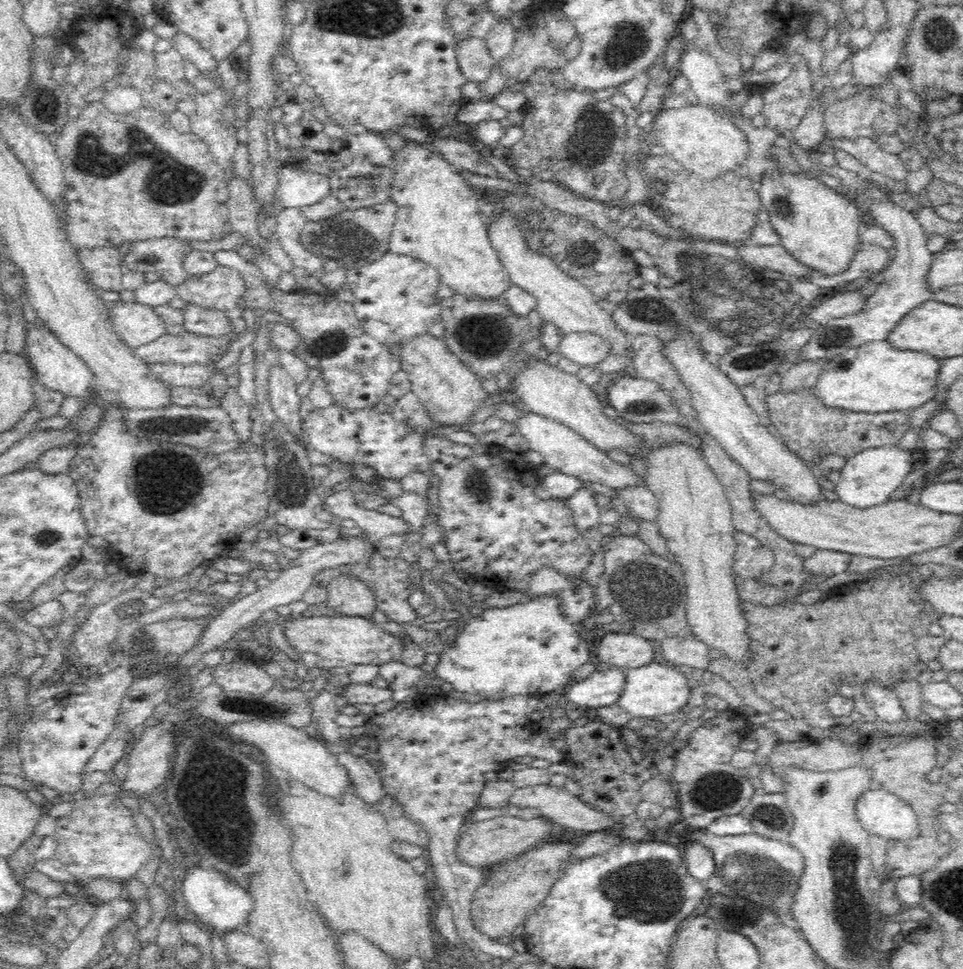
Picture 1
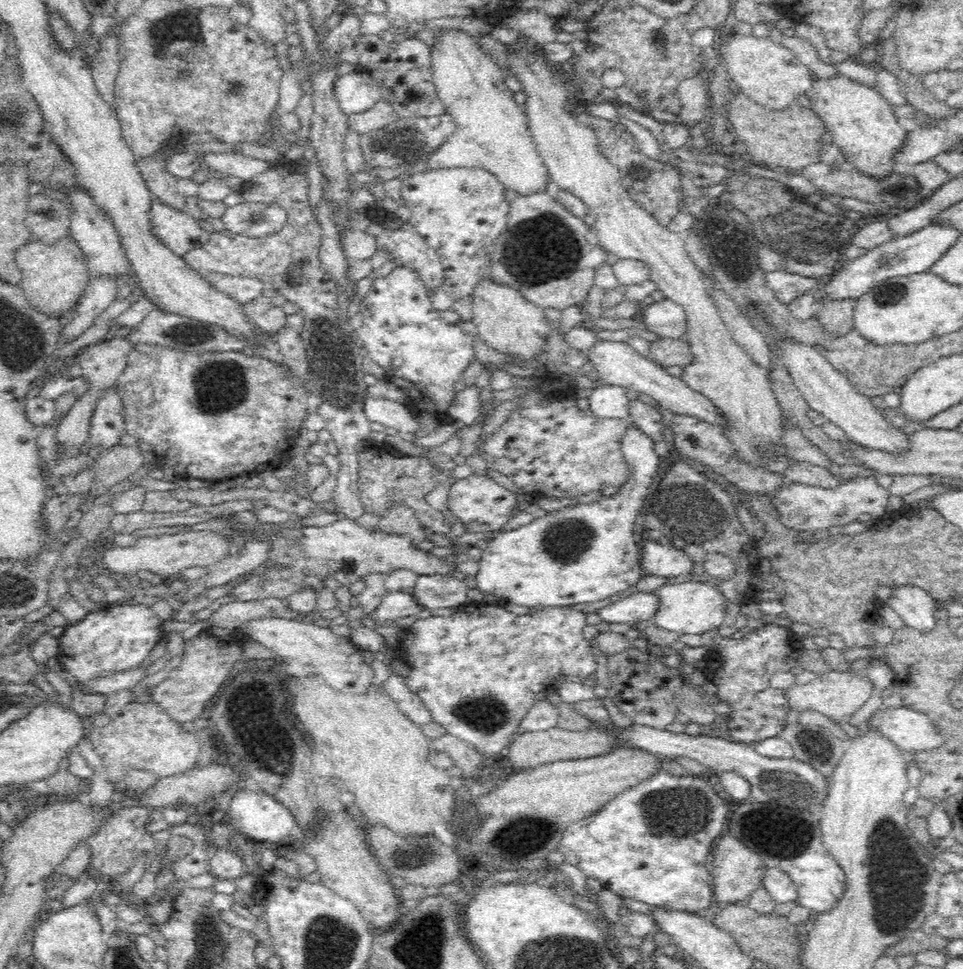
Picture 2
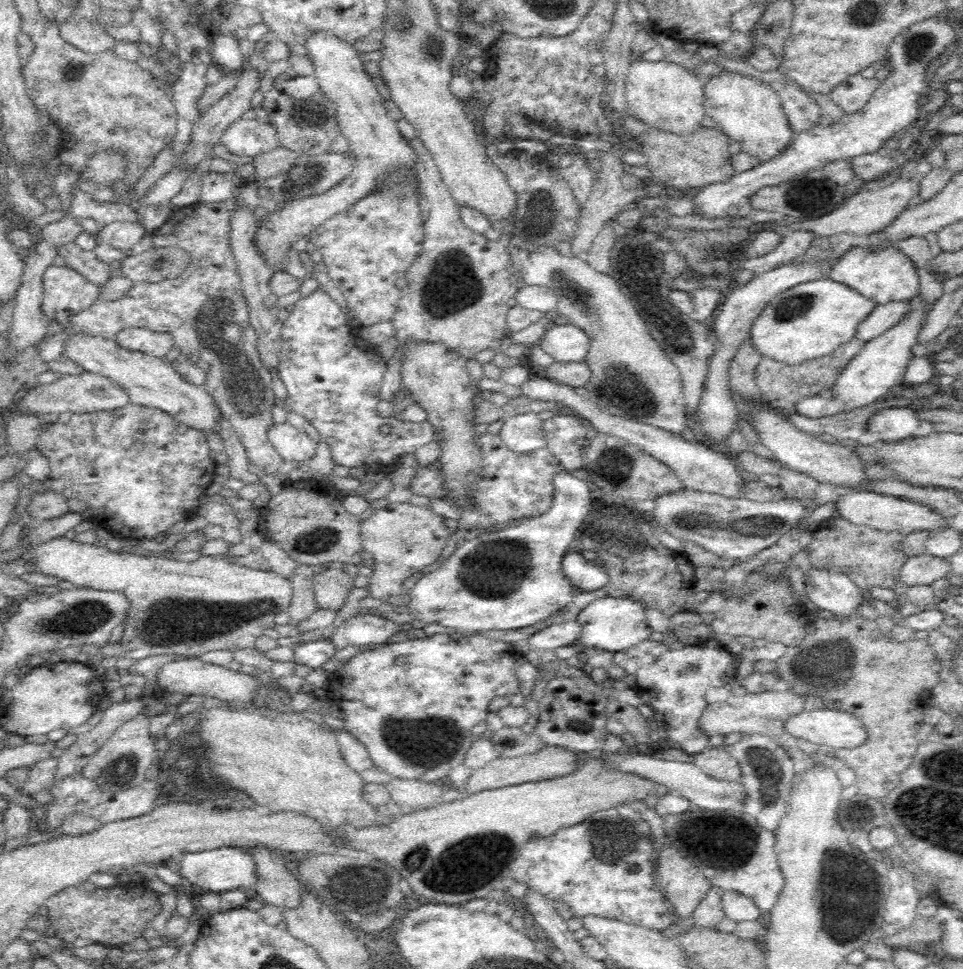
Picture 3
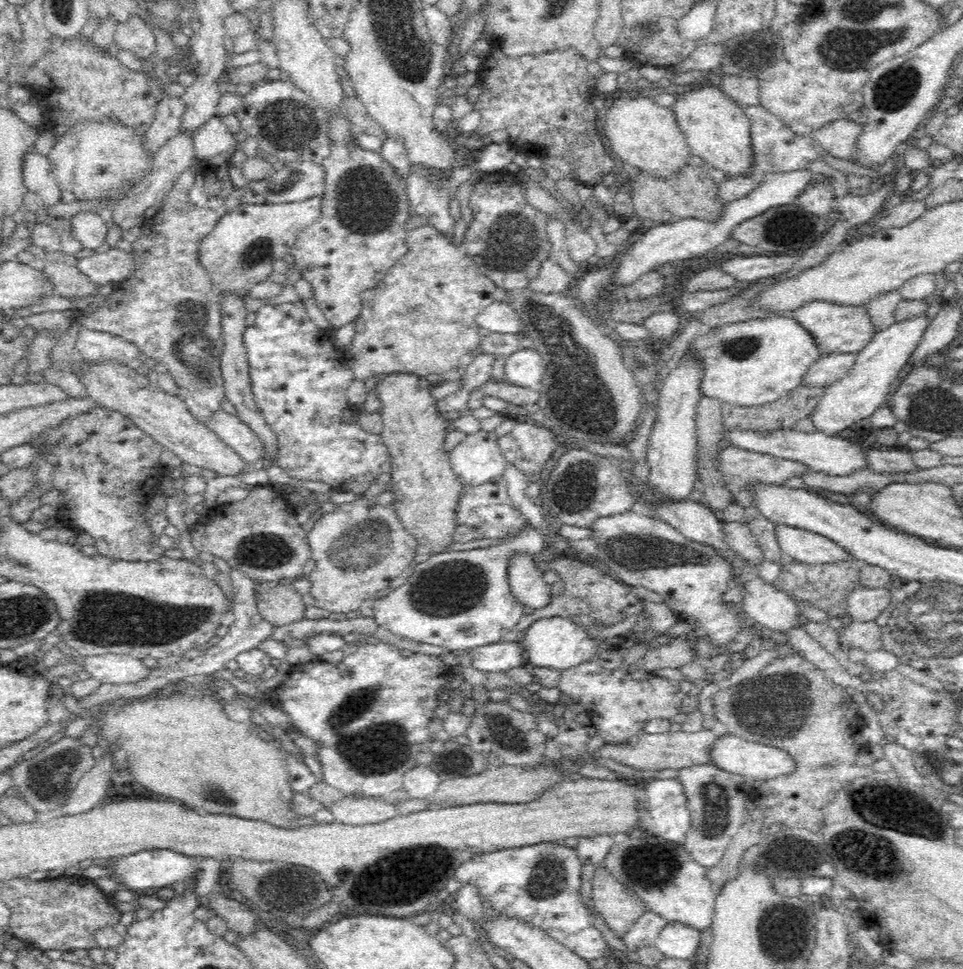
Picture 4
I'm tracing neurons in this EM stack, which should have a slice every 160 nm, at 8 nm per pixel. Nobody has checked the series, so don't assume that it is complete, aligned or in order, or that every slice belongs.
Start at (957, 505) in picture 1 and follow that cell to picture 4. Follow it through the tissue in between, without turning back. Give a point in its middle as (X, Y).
(835, 456)

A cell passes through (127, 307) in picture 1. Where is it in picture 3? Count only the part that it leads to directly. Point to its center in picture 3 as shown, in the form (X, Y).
(68, 293)

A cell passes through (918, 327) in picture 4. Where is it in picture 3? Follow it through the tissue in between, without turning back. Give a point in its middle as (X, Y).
(882, 365)

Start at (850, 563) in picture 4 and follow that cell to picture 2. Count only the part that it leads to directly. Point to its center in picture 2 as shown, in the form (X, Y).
(826, 580)

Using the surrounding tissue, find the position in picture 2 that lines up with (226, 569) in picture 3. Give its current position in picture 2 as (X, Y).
(296, 518)

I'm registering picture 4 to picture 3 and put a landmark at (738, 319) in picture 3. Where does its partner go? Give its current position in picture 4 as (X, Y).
(706, 355)

